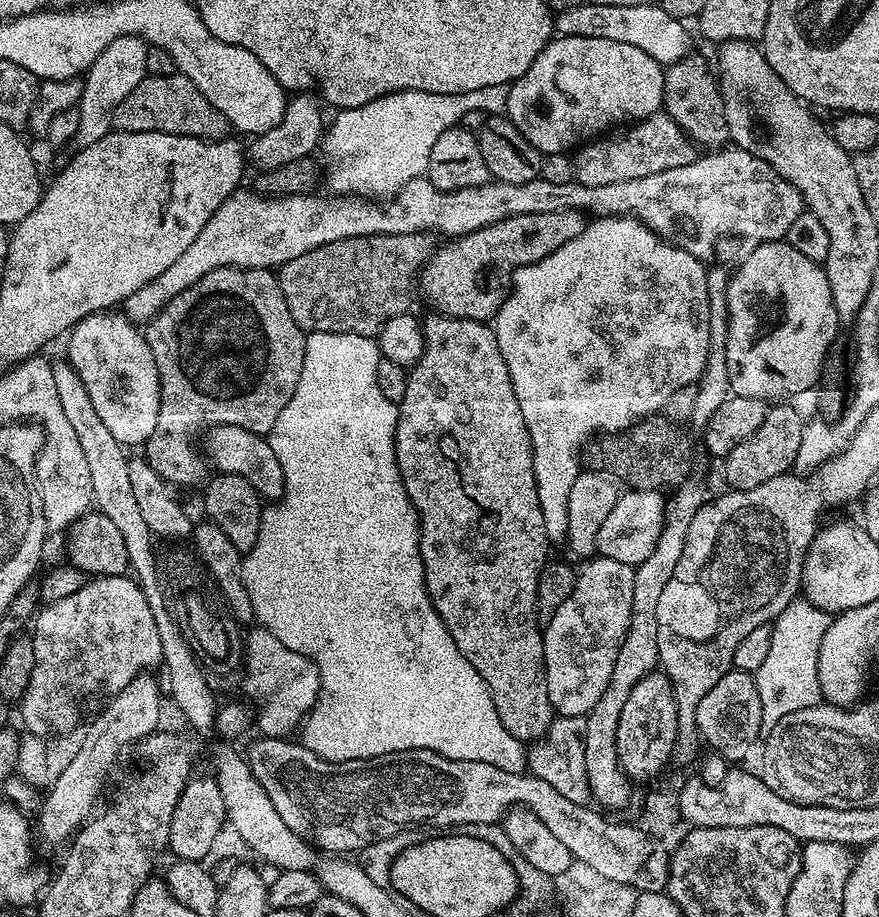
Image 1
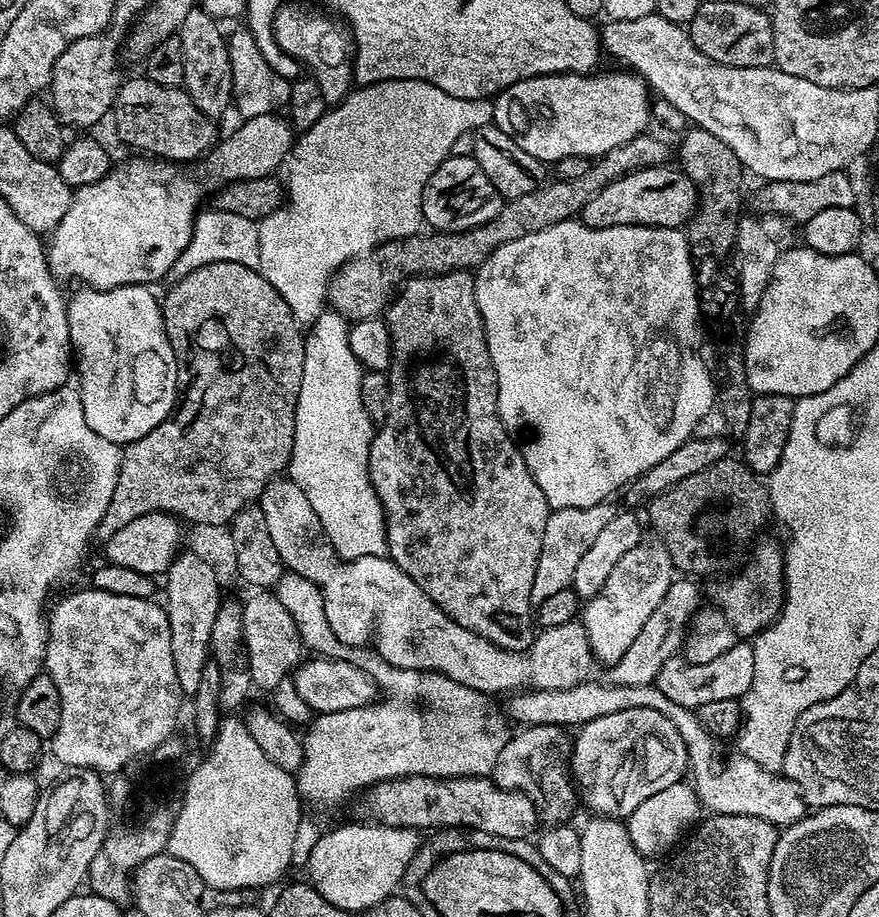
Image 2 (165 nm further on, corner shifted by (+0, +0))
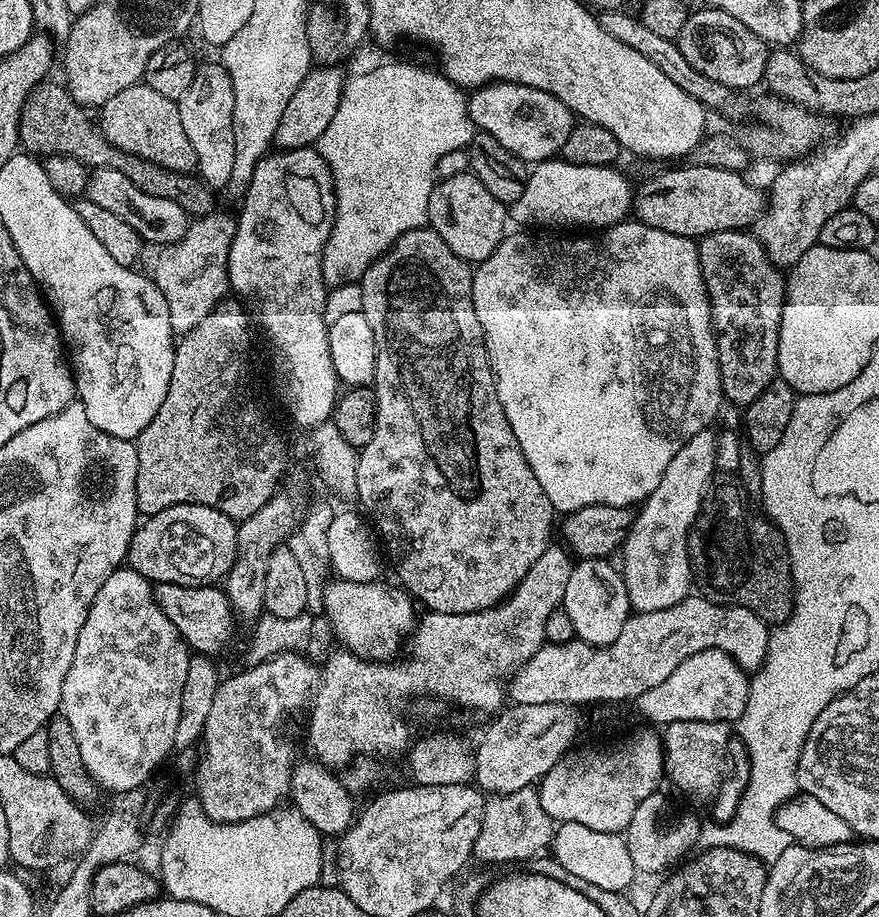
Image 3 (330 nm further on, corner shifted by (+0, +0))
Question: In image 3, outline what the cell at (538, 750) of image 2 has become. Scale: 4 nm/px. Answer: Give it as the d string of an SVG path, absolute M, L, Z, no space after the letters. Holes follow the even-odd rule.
M532 786L514 793L493 795L485 801L482 830L475 839L473 857L490 864L527 862L541 855L551 845L555 823L542 810L540 793Z

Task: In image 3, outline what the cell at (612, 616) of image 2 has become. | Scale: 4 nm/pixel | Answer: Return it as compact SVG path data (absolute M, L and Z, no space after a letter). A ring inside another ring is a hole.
M711 427L703 428L682 446L682 450L678 450L678 454L674 454L674 458L670 458L662 482L658 482L648 499L639 505L636 520L623 542L622 575L629 605L636 612L666 610L685 600L693 591L694 573L688 556L688 535L713 487L712 475L718 472L715 458L717 433L712 431Z

